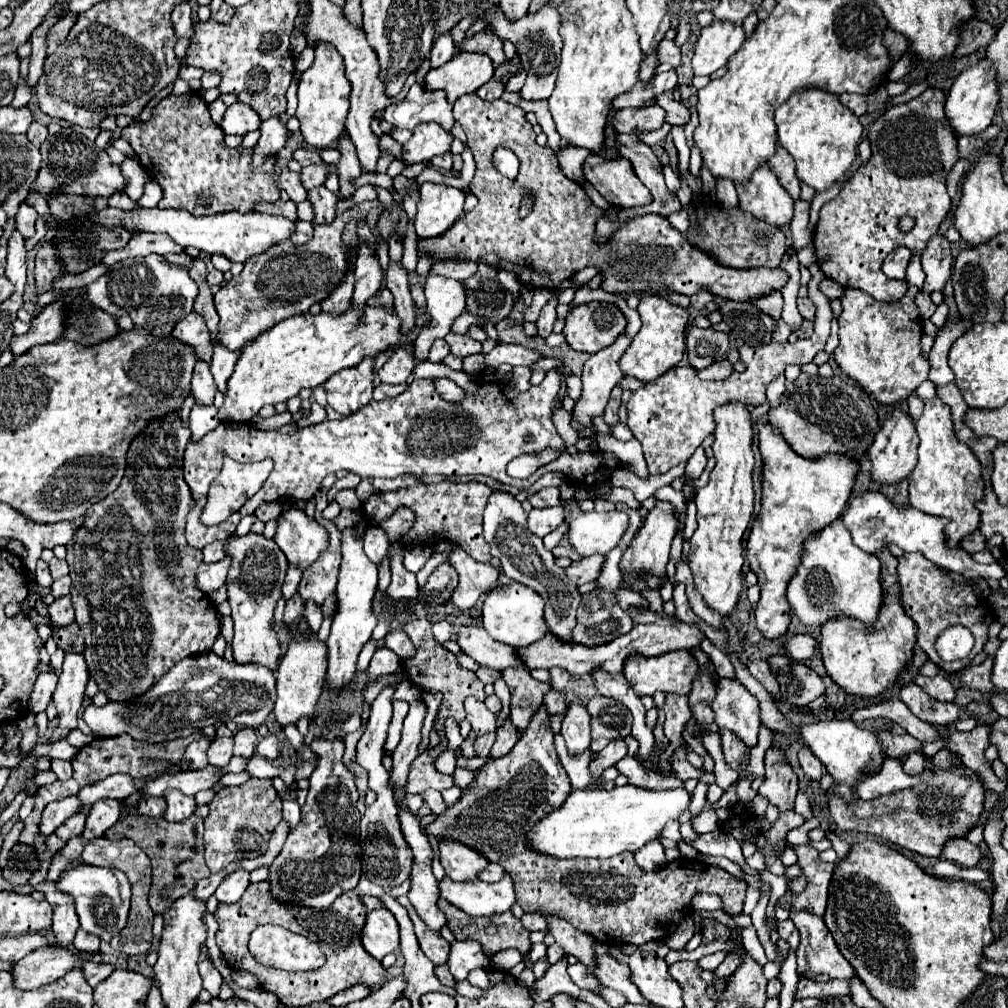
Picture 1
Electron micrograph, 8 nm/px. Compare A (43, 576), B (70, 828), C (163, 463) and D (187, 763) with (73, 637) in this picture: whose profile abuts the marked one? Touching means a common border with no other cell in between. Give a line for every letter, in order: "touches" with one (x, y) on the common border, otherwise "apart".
A: apart
B: apart
C: touches (82, 636)
D: apart

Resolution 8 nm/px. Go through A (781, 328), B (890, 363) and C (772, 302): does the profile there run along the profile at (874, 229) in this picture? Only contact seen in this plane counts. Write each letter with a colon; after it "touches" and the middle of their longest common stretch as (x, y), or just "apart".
A: apart
B: touches (875, 298)
C: apart

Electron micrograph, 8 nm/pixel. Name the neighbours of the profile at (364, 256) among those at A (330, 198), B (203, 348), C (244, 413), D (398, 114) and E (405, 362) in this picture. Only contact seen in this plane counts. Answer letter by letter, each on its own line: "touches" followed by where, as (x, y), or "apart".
A: apart
B: apart
C: touches (359, 306)
D: apart
E: apart

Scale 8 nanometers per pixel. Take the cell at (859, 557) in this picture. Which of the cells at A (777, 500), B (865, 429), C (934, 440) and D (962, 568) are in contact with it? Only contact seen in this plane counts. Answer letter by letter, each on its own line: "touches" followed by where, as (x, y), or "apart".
A: touches (799, 562)
B: apart
C: apart
D: touches (852, 537)

